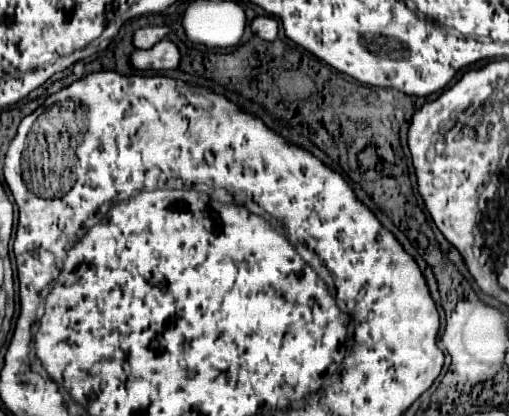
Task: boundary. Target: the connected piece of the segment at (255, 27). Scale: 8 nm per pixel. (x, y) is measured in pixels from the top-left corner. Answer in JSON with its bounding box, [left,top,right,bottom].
[251,16,279,42]

